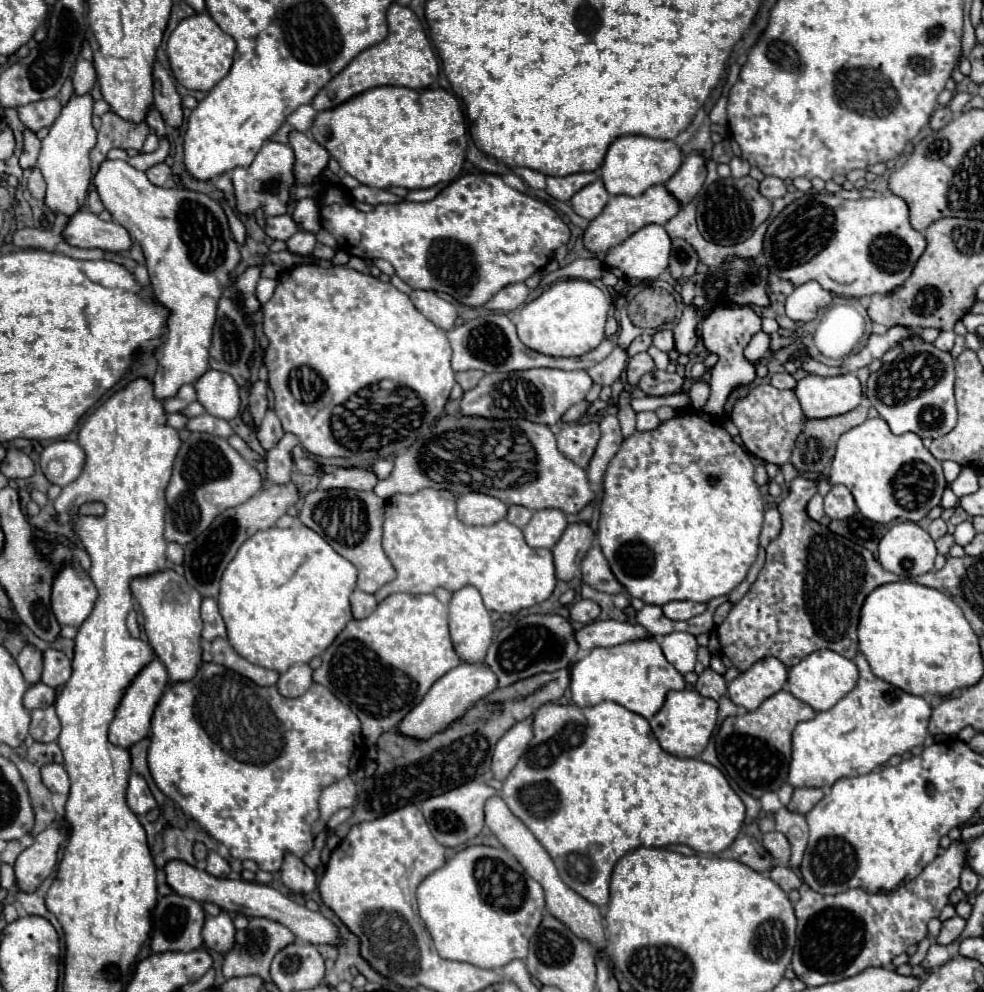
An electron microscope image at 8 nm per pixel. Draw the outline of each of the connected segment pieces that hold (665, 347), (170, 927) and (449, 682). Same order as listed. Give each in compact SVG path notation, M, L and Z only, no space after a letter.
M656 331L654 333L654 347L658 347L660 351L672 351L674 349L674 339L672 339L672 331Z
M170 893L166 897L162 897L156 903L154 909L154 917L152 917L152 951L154 953L164 953L164 951L194 951L202 945L202 925L206 921L206 913L202 909L202 903Z
M460 663L456 669L442 675L430 687L430 691L424 695L424 699L402 719L402 723L398 725L398 731L402 731L402 735L414 735L414 739L418 739L418 741L430 739L430 735L434 735L434 731L442 731L442 727L448 727L450 723L454 723L454 719L460 719L474 703L478 703L478 699L482 699L490 691L494 691L496 683L498 683L496 675L486 665L478 667L478 665Z

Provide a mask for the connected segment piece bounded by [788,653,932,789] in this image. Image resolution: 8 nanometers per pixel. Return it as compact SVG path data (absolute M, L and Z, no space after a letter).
M862 653L854 657L854 663L860 671L860 679L856 687L842 697L832 709L816 713L814 719L802 721L796 725L792 733L792 763L790 763L790 775L788 783L792 787L820 787L828 789L842 777L854 777L854 775L866 775L874 771L876 767L884 765L894 755L904 755L912 747L922 745L928 737L928 719L930 719L930 705L924 701L924 697L916 697L910 693L904 693L902 689L878 679L872 671L868 661Z

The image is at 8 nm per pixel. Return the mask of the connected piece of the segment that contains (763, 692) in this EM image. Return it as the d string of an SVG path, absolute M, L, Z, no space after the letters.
M766 657L728 683L728 697L732 703L754 711L770 695L782 691L784 685L786 667L776 657Z

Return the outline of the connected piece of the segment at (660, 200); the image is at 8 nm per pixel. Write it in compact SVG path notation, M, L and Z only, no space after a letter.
M654 185L654 187L646 189L640 197L616 195L616 197L610 199L610 203L606 203L606 207L602 209L602 213L596 215L590 221L590 225L586 227L586 231L584 231L584 245L586 245L586 249L590 249L592 255L602 257L602 255L606 255L606 251L618 247L620 243L624 243L638 229L642 229L642 227L646 227L650 223L664 225L678 211L680 211L678 201L664 189L664 185Z

